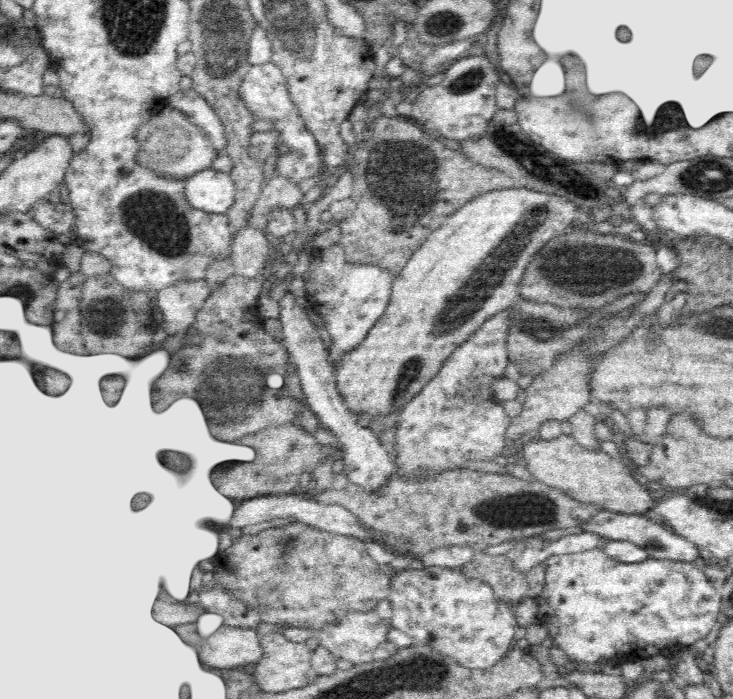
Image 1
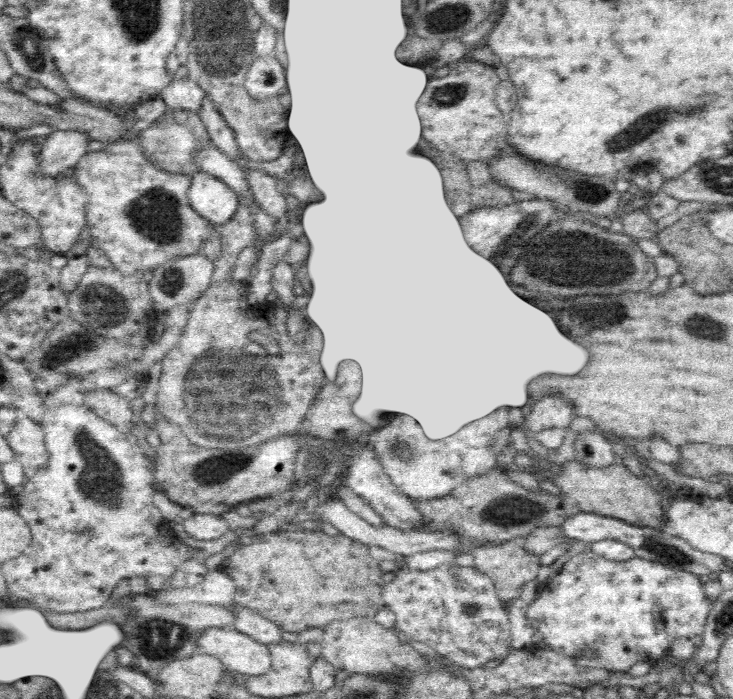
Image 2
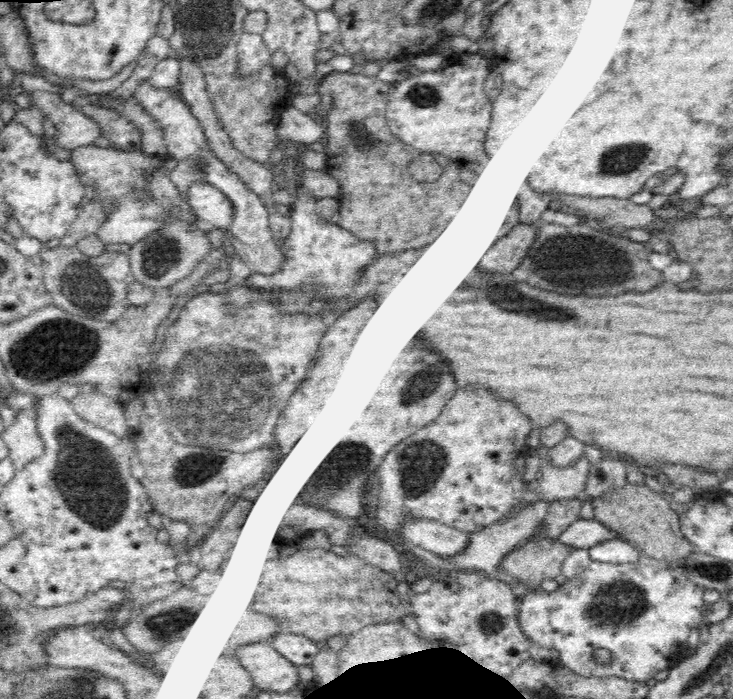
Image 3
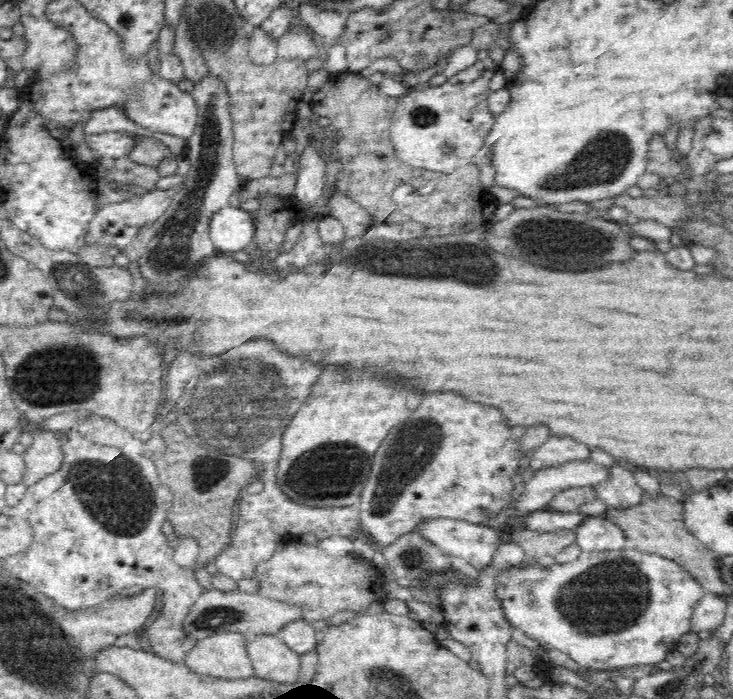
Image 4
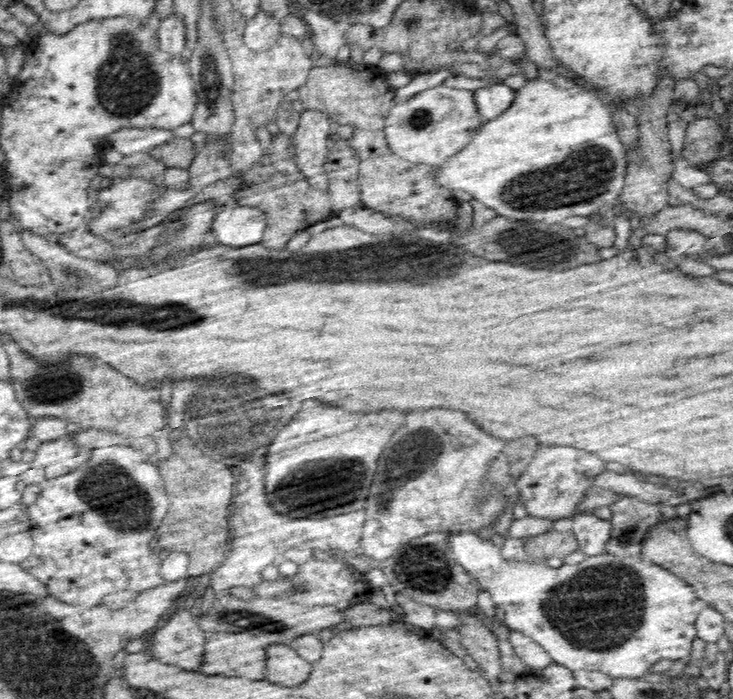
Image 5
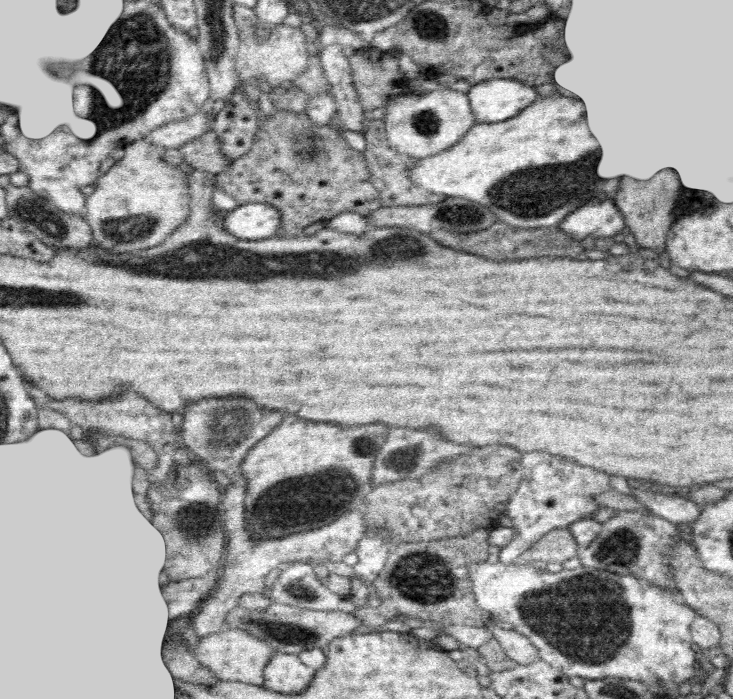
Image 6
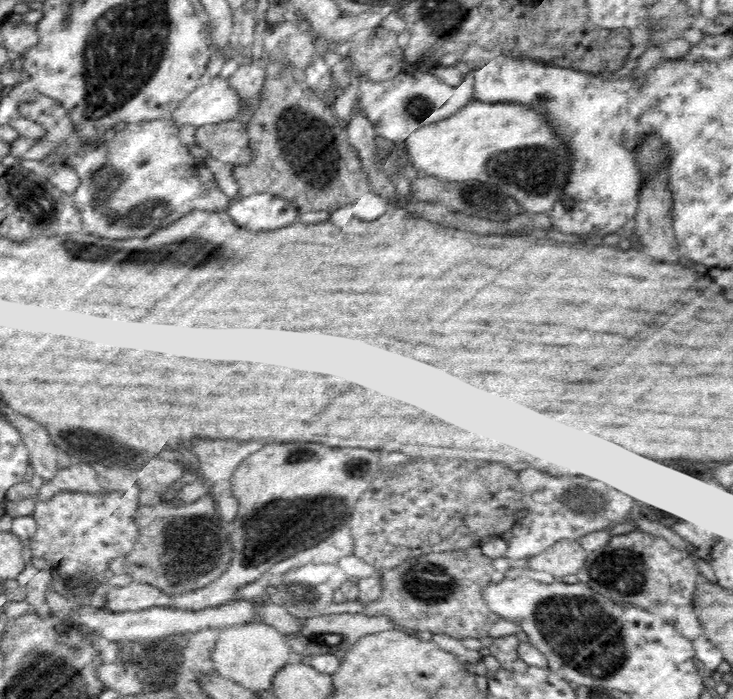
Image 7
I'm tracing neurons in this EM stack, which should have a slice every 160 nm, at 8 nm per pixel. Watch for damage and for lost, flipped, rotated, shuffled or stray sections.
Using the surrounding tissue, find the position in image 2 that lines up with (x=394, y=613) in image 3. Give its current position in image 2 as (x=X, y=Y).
(x=375, y=602)

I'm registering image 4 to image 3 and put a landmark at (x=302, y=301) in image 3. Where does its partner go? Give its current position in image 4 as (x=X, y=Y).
(x=322, y=303)

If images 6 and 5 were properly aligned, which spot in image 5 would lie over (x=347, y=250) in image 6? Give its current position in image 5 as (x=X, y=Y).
(x=340, y=253)

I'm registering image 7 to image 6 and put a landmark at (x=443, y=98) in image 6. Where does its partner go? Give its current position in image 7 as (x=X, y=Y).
(x=444, y=81)

